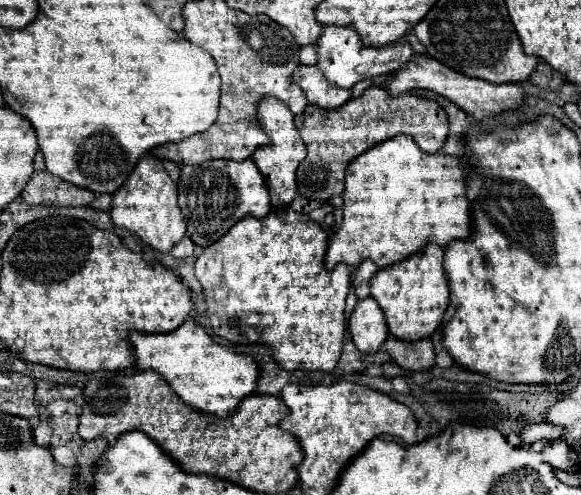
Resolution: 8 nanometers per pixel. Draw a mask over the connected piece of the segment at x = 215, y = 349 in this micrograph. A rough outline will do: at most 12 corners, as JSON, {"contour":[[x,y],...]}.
{"contour":[[192,318],[130,332],[138,370],[224,418],[258,392],[254,356],[216,344]]}

